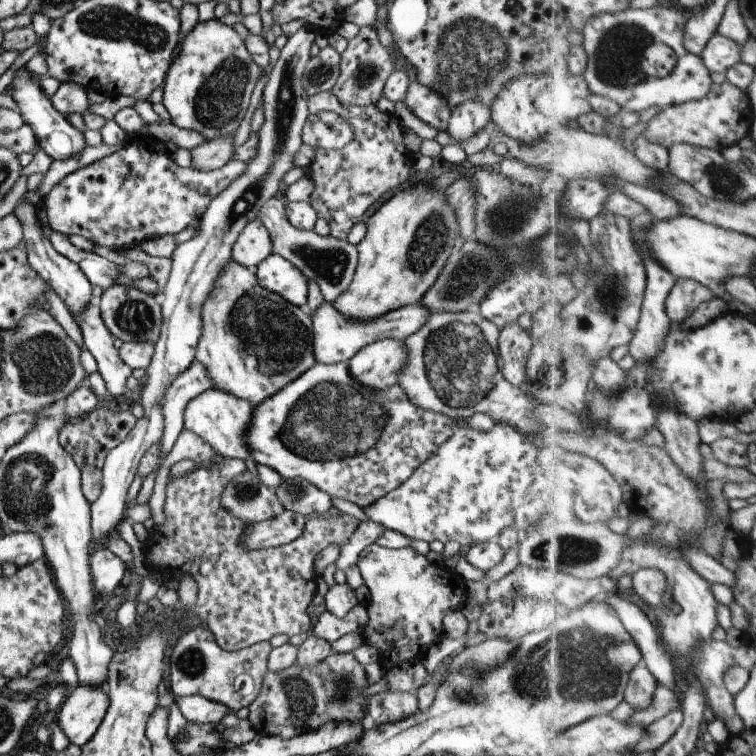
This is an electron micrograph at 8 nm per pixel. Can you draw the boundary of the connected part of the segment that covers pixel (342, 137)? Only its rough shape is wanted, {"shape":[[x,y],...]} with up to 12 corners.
{"shape":[[333,111],[311,113],[301,140],[314,149],[345,148],[351,125]]}

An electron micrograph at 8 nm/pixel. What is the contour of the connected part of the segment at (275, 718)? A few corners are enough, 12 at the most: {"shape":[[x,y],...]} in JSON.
{"shape":[[352,652],[268,671],[247,718],[292,739],[367,715]]}

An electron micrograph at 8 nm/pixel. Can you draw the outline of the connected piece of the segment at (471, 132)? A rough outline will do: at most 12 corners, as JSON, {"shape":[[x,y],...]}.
{"shape":[[470,100],[452,110],[445,130],[456,145],[484,130],[491,108]]}

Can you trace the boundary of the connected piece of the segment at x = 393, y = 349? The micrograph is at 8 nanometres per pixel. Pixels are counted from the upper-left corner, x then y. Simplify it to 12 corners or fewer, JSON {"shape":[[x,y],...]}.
{"shape":[[381,339],[348,362],[369,389],[397,384],[409,360],[405,340]]}

